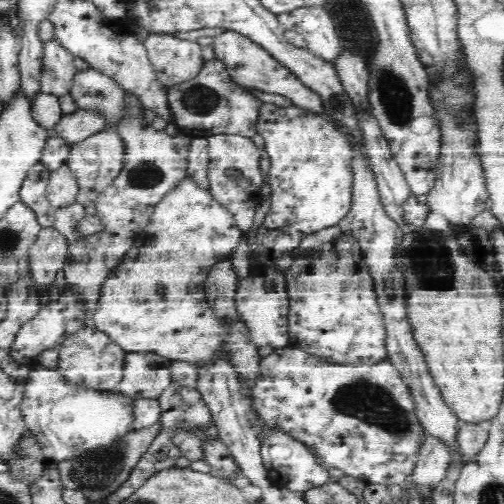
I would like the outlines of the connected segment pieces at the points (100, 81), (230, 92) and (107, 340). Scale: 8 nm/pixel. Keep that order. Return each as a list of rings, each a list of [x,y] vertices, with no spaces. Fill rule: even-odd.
[[[88,67],[78,71],[70,93],[79,108],[95,108],[112,124],[122,116],[124,92],[118,82],[101,70]]]
[[[215,58],[205,61],[194,78],[170,89],[167,95],[172,122],[178,130],[192,138],[207,139],[216,134],[239,134],[252,138],[257,133],[264,102],[230,80],[223,62]]]
[[[99,328],[77,330],[61,344],[58,351],[60,353],[58,368],[70,382],[85,383],[86,386],[98,387],[102,390],[112,390],[112,388],[116,389],[118,382],[122,381],[128,352]]]

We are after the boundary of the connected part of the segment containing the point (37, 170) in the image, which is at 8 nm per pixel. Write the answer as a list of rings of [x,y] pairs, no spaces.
[[[42,161],[30,168],[21,188],[20,201],[25,202],[37,214],[38,222],[43,226],[54,226],[56,209],[48,202],[46,189],[51,177],[51,168]]]

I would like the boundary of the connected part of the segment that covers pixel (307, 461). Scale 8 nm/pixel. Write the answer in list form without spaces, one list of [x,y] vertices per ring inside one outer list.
[[[280,430],[270,431],[262,438],[261,455],[268,478],[281,489],[303,493],[314,487],[326,484],[330,475],[324,470],[320,460],[302,441],[296,441],[289,434]]]

